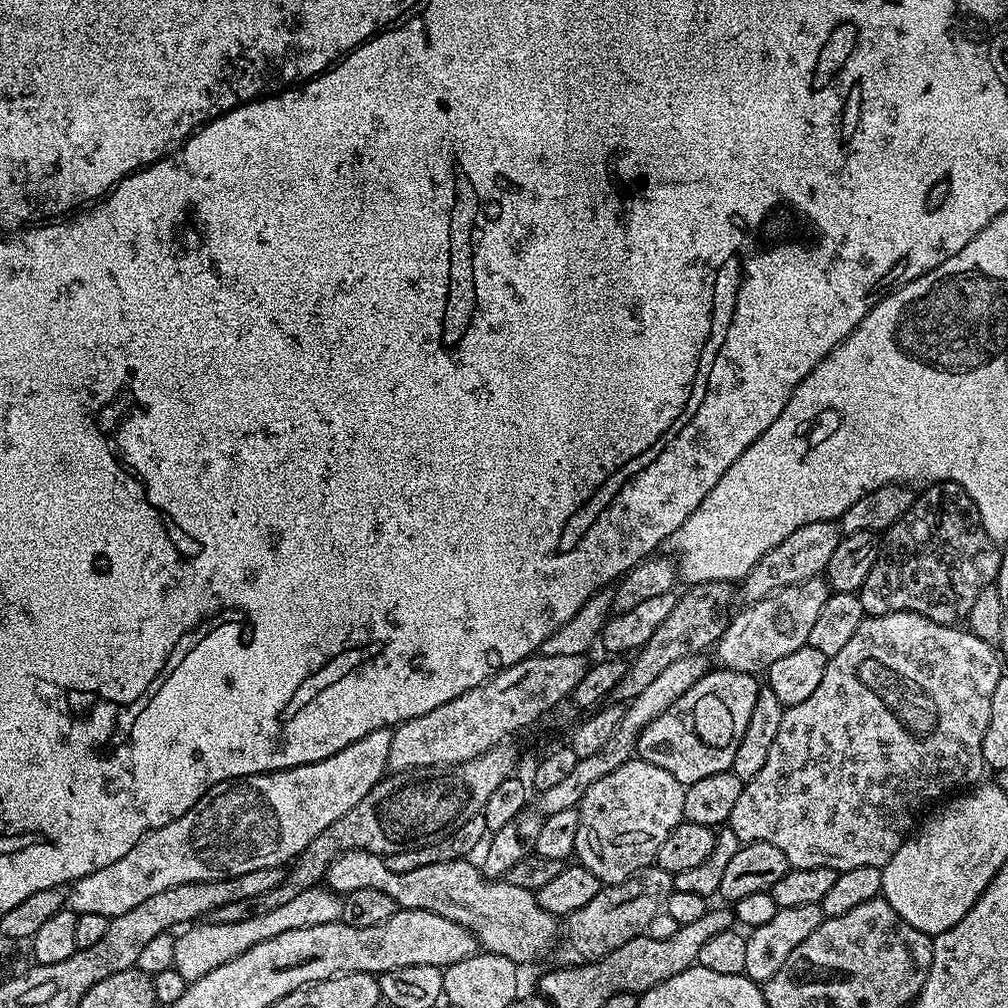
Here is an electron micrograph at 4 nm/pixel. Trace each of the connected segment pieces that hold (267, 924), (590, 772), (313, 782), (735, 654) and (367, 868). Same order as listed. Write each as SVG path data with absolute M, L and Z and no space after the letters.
M313 889L302 890L300 899L286 902L286 906L278 906L278 910L270 910L270 914L262 914L259 918L249 918L247 922L226 922L225 924L196 922L185 927L176 936L172 967L178 970L178 974L182 974L182 978L191 982L210 974L210 970L218 970L218 966L238 958L238 954L246 954L250 946L258 942L266 942L266 938L286 934L286 930L302 930L306 926L337 923L337 905L335 903L332 905L328 900L308 900L312 895L314 895Z
M704 654L678 658L678 662L666 666L666 670L662 670L662 674L658 674L658 678L654 678L654 682L650 682L650 686L646 686L646 690L642 690L642 694L627 701L622 718L618 722L618 730L614 730L614 734L610 734L606 746L602 746L602 750L598 750L598 754L586 754L579 757L574 770L570 770L570 774L566 774L566 778L562 778L562 782L557 782L555 786L550 786L550 790L539 793L539 811L547 817L550 814L558 814L558 810L576 808L582 802L582 794L586 794L586 790L590 786L594 786L594 782L598 782L598 778L606 778L606 774L614 774L614 770L618 770L618 766L633 759L640 743L642 730L648 728L650 722L654 722L654 718L658 718L658 714L662 714L662 710L668 710L678 698L682 698L682 694L686 694L686 690L690 690L690 686L694 686L694 682L698 682L698 678L702 678L709 672L710 660L708 664L707 659L709 660L709 657Z
M390 728L374 730L366 734L366 738L358 738L358 742L346 746L346 750L338 750L338 754L325 760L218 782L209 792L197 796L194 806L190 806L182 818L174 818L166 826L147 832L130 854L118 858L118 862L110 862L110 866L102 866L102 870L94 870L94 874L86 874L86 878L73 880L66 892L67 907L77 914L102 914L111 918L126 914L126 910L134 910L134 906L170 886L234 878L238 874L247 874L249 870L287 865L296 859L302 849L310 846L310 842L322 834L330 822L342 818L346 810L358 806L374 785L384 779L389 771L391 737Z
M815 576L806 582L786 586L758 602L741 607L741 612L738 613L739 611L737 611L729 619L722 638L716 641L714 645L714 653L716 652L715 663L719 667L738 670L739 672L763 673L774 662L778 662L778 658L783 658L784 655L807 645L810 630L814 626L814 621L818 619L818 613L822 611L822 606L826 606L826 598L829 594L830 589L827 579Z
M350 850L328 867L326 884L339 894L379 890L394 898L397 909L426 910L430 914L450 918L450 922L466 926L483 951L510 958L510 962L517 966L525 966L548 951L549 955L558 940L557 917L542 910L536 901L536 893L510 886L503 878L490 880L472 862L468 858L434 862L430 866L418 866L418 870L399 872L390 870L383 856L375 856L366 850Z

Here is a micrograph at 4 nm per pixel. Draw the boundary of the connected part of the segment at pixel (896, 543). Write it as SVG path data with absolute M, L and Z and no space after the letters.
M937 480L921 492L924 493L913 499L910 510L906 510L906 514L902 514L902 518L883 533L878 558L866 582L862 582L858 595L865 616L913 612L939 624L956 626L970 614L974 598L978 598L984 588L991 588L997 583L1002 548L993 542L990 534L986 534L970 494L966 494L958 482Z

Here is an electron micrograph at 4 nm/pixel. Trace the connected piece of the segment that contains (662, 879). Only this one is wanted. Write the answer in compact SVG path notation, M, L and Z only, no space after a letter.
M649 866L620 884L601 887L600 892L582 906L582 910L574 910L563 917L562 943L555 949L555 963L560 966L589 964L598 958L606 958L606 954L618 950L618 946L626 946L626 942L635 936L645 935L656 915L661 915L665 900L673 891L672 878L673 873Z

